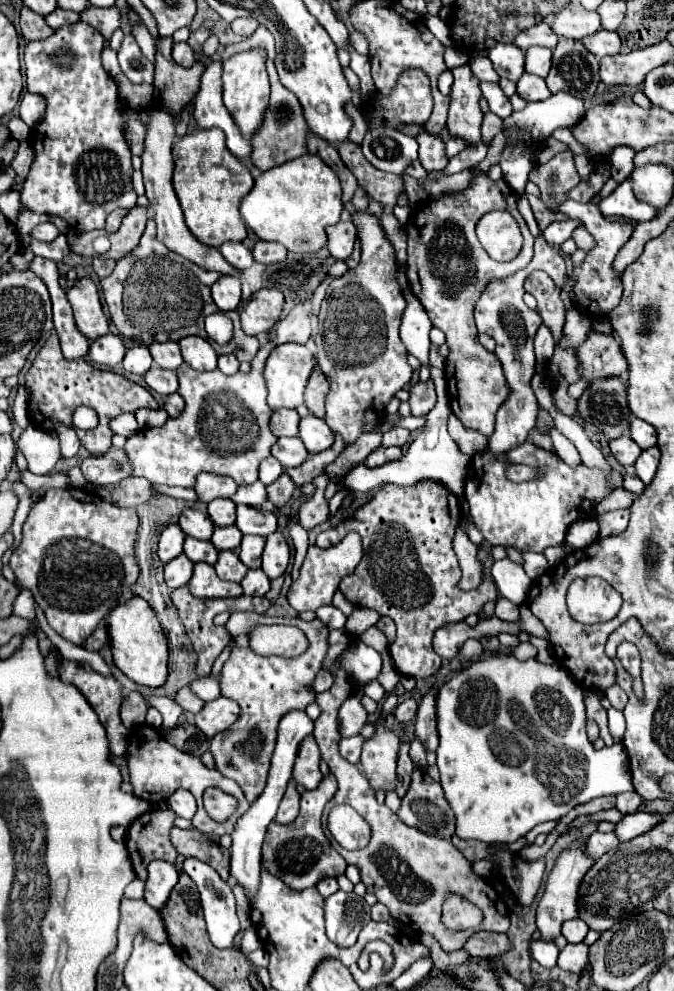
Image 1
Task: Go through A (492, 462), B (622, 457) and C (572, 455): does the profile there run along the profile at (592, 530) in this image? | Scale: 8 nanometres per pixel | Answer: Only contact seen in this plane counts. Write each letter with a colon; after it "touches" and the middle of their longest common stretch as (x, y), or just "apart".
A: touches (573, 523)
B: apart
C: apart

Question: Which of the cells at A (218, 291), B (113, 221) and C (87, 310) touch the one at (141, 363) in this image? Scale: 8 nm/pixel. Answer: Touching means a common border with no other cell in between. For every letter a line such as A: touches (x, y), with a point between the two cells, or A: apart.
A: apart
B: apart
C: apart

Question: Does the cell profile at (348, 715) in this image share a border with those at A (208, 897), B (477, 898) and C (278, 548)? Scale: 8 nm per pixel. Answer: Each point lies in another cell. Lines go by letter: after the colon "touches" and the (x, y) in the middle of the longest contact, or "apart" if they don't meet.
A: apart
B: touches (338, 714)
C: apart

